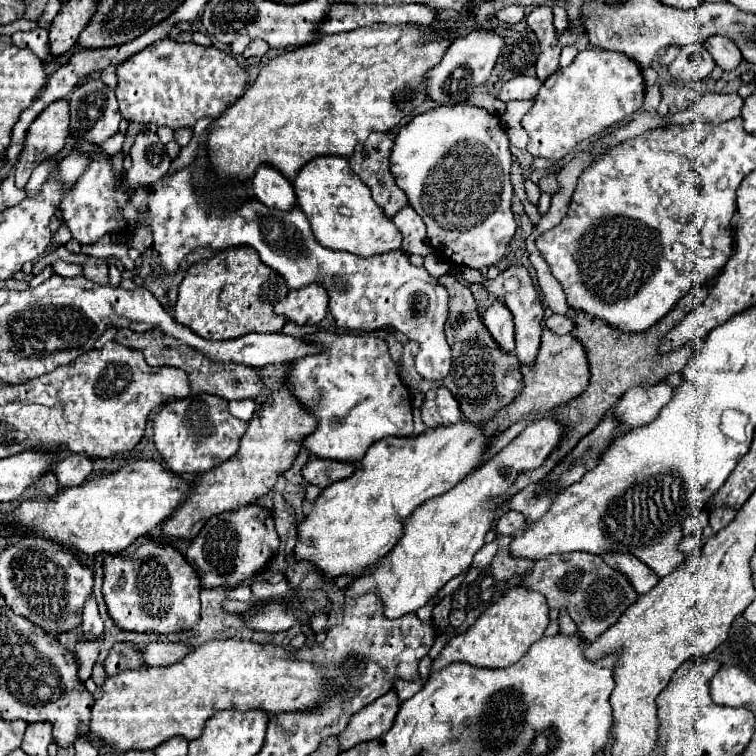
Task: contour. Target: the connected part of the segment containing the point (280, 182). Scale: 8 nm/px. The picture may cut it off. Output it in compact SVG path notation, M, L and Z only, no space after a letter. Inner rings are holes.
M262 165L256 171L252 179L252 187L254 187L258 201L262 201L270 209L290 211L296 205L292 183L270 165Z

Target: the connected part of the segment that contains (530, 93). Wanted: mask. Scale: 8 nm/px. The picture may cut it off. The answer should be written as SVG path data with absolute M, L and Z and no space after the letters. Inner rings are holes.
M526 75L512 77L510 81L506 81L502 85L498 99L504 101L504 103L516 101L516 99L534 99L540 85L542 85L542 81L538 77L526 77Z

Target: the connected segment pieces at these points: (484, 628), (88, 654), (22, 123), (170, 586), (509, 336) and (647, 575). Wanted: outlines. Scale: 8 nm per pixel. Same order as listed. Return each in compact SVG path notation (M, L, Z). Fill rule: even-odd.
M514 587L508 595L500 597L494 605L490 605L462 635L456 635L446 643L442 653L432 661L430 673L436 673L452 663L468 663L474 667L488 667L500 669L510 667L528 651L528 647L544 635L548 627L548 605L540 593Z
M103 637L96 641L84 641L80 644L81 648L75 648L79 668L78 675L81 680L86 680L91 677L92 669L98 660L99 650L103 642ZM82 649L82 650L77 650Z
M22 113L22 117L18 119L18 123L14 125L14 139L12 139L12 141L24 143L24 137L26 137L28 125L30 125L34 119L36 119L36 115L30 115L30 117L26 117L26 113Z
M152 539L134 541L118 555L104 559L102 595L108 613L122 631L134 633L176 633L192 629L200 617L198 573L178 549Z
M494 301L484 311L482 323L486 325L486 329L490 331L490 335L494 337L494 341L502 351L506 353L514 351L514 321L512 313L508 311L508 307L504 307L502 301Z
M608 553L608 555L602 555L602 557L604 557L604 561L610 567L618 569L620 573L624 573L628 577L628 581L632 583L632 587L634 587L634 591L638 595L648 593L658 583L658 579L660 579L648 565L644 565L642 561L638 561L632 555L626 555L626 553L620 553L620 555Z

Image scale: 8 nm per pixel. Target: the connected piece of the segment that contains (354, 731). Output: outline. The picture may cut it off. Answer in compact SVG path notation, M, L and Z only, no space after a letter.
M394 691L362 707L358 713L354 713L348 727L338 735L340 749L348 751L358 743L378 739L382 733L386 733L392 727L396 711L398 711L398 697Z

